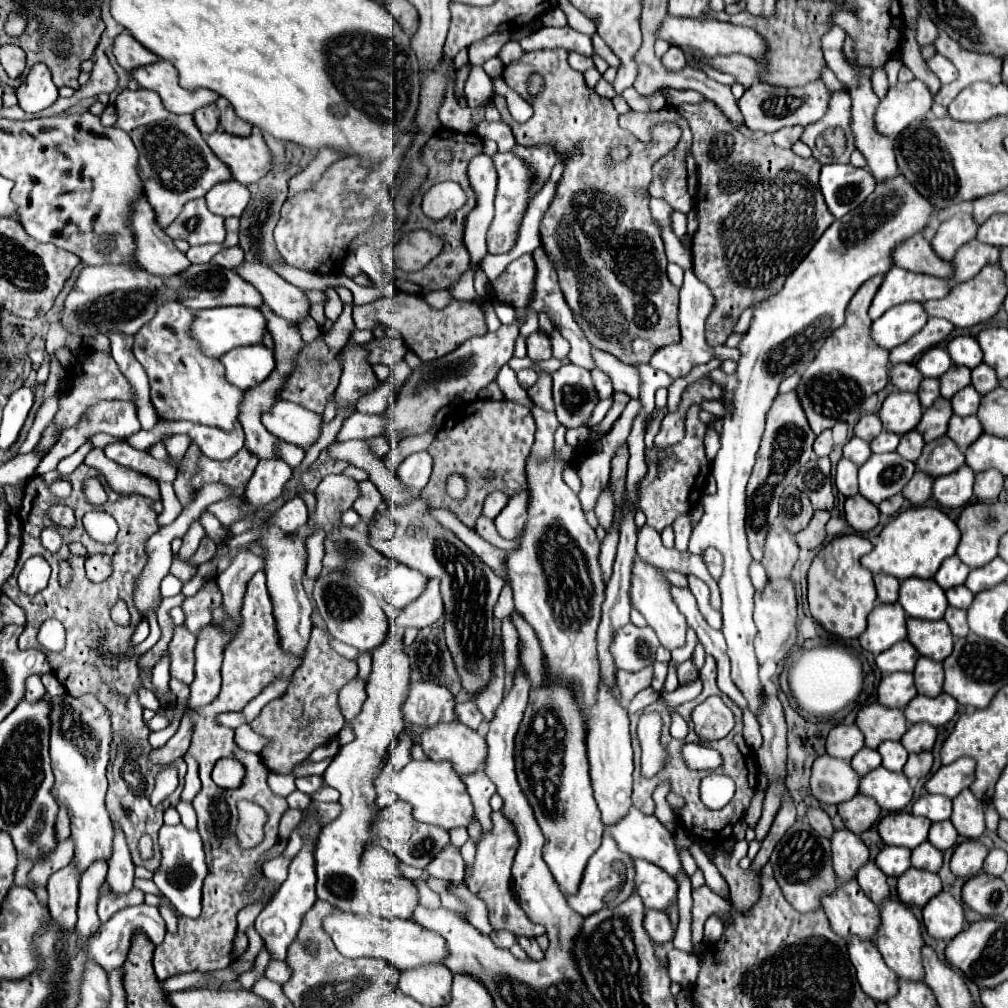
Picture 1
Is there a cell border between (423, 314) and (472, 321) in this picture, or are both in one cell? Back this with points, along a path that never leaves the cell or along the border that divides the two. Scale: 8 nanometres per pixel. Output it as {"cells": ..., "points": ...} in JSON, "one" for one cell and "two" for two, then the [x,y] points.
{"cells":"one","points":[[450,313]]}

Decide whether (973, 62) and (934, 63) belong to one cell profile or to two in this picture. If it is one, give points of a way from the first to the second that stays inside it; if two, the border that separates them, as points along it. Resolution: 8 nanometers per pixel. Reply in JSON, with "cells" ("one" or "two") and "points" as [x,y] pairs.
{"cells":"two","points":[[937,54],[941,54],[949,59],[958,71],[958,77],[955,81],[942,85]]}

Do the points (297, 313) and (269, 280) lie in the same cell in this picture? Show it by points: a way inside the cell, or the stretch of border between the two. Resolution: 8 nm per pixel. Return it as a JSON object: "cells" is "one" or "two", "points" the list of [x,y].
{"cells":"one","points":[[279,298]]}

